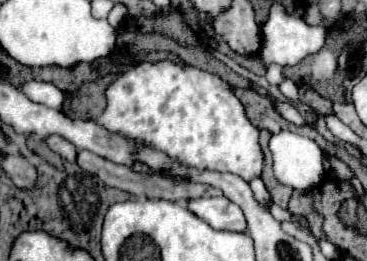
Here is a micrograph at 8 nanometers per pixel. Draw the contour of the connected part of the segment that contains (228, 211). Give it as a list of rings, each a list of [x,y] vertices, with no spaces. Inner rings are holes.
[[[199,197],[199,199],[187,199],[189,211],[209,223],[215,229],[225,231],[245,231],[247,221],[243,217],[243,211],[239,205],[231,205],[227,197]]]

